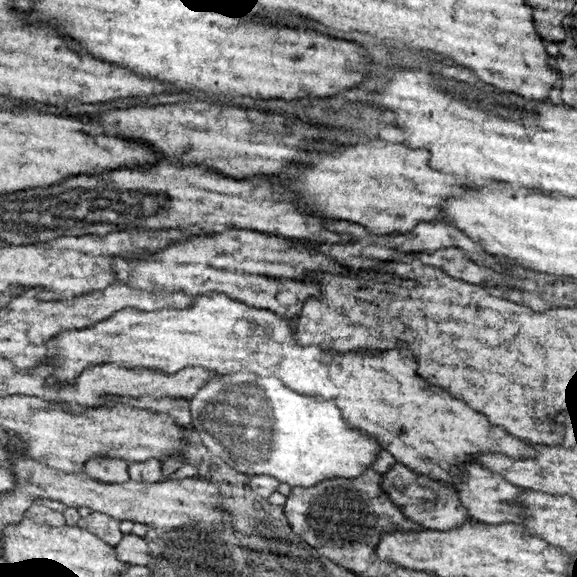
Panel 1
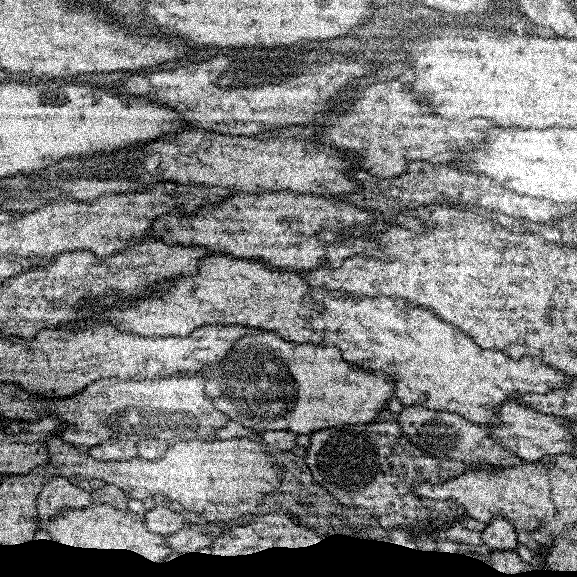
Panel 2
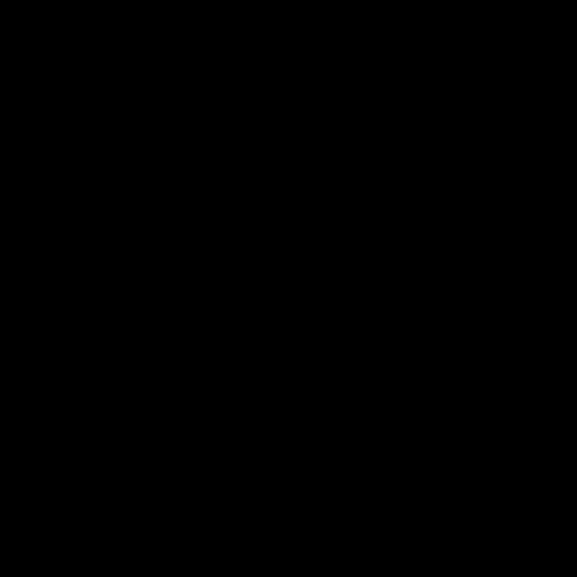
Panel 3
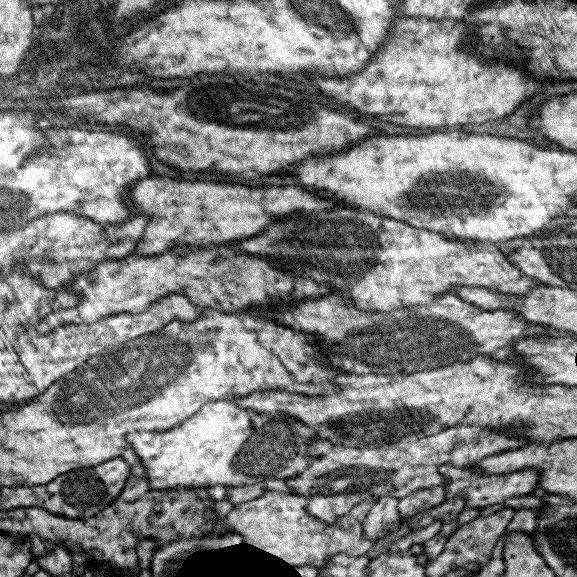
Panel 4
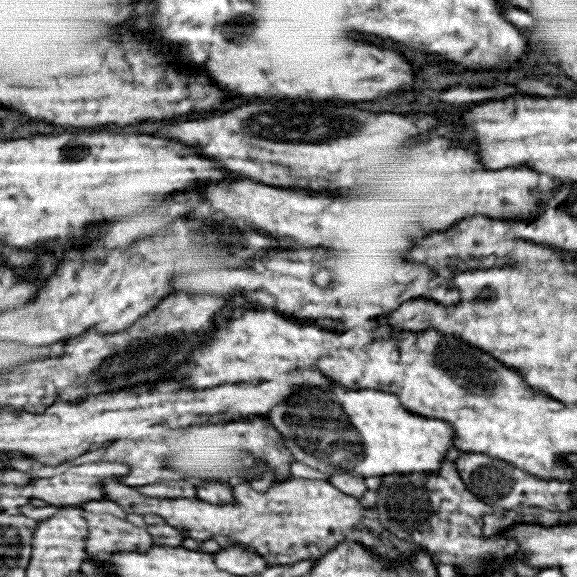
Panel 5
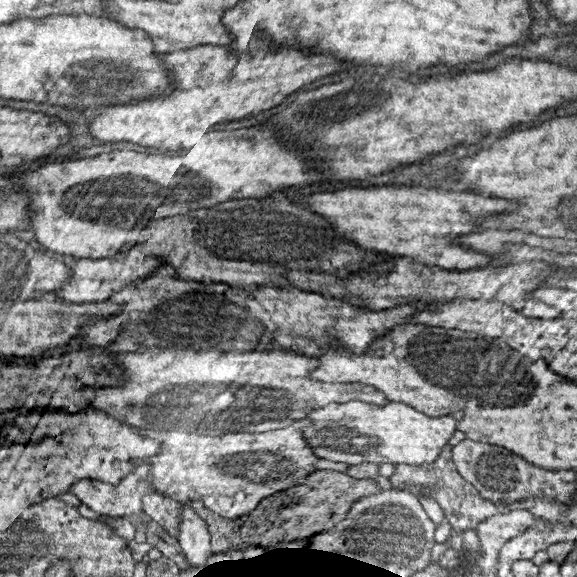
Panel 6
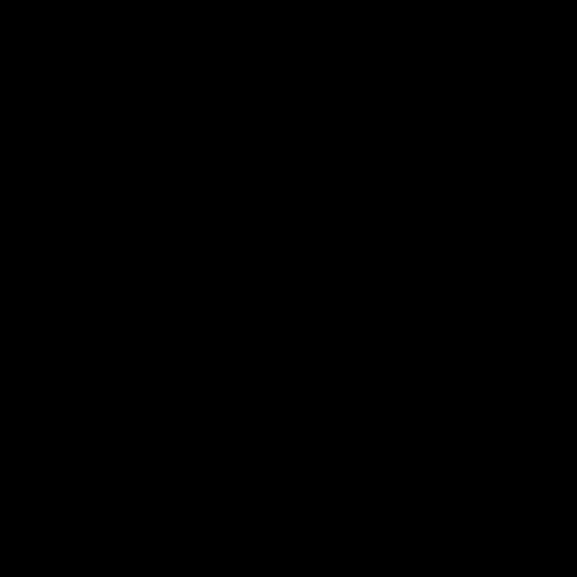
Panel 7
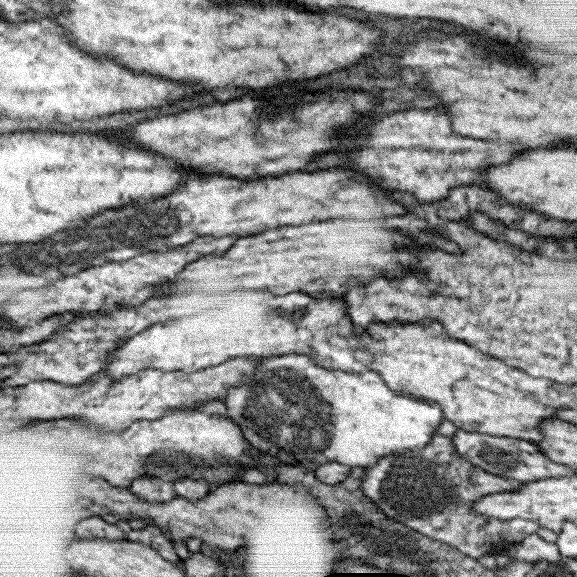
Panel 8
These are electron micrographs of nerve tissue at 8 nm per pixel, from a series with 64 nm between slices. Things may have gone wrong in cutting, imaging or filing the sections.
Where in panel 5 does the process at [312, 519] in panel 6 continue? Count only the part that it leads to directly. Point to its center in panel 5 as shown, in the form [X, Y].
[320, 515]

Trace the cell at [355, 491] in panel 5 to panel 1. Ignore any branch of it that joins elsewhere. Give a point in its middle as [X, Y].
[266, 486]

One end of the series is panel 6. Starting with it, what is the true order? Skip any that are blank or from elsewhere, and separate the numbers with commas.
6, 4, 5, 2, 8, 1

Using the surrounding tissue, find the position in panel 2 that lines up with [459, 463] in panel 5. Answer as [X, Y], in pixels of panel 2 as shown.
[407, 417]

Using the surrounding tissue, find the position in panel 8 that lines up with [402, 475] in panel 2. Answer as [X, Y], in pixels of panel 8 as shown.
[475, 496]

